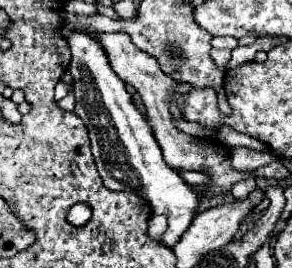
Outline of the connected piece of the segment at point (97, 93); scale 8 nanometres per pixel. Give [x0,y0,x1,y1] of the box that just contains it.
[67,33,199,247]

